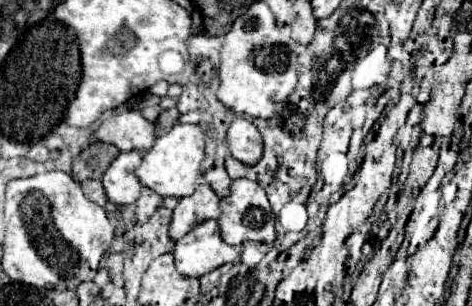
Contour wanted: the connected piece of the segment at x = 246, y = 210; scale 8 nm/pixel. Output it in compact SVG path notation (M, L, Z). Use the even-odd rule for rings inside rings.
M235 179L231 183L229 197L221 199L219 229L221 237L229 245L241 245L245 241L261 241L261 243L275 241L275 215L267 201L267 193L259 183L253 183L249 179Z

